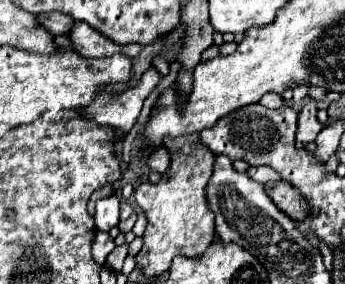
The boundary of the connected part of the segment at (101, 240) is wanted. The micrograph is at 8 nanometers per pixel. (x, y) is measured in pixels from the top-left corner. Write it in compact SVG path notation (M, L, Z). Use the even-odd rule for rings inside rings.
M96 232L96 238L94 238L94 244L92 244L92 256L94 260L102 266L106 256L114 250L114 240L108 232Z

